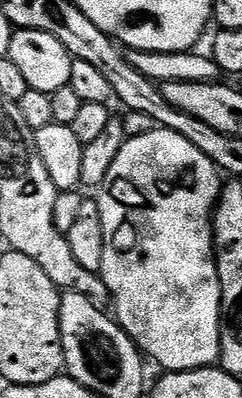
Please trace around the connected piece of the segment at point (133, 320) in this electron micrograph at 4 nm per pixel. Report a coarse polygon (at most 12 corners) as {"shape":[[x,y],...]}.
{"shape":[[157,126],[95,197],[115,319],[170,372],[220,358],[220,169]]}

